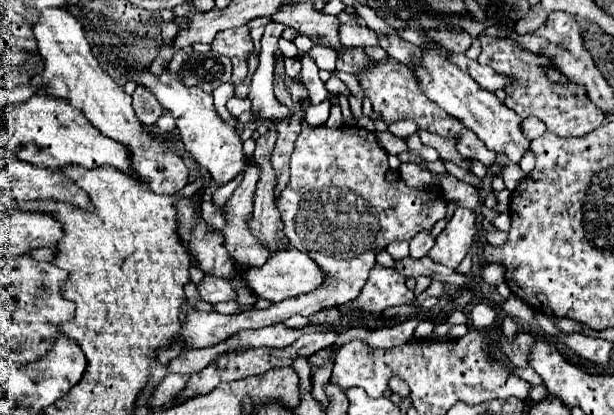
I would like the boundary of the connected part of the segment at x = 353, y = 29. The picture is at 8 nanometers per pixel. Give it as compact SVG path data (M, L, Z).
M346 21L340 23L340 31L338 37L342 41L342 45L346 47L362 47L362 45L378 45L378 35L372 29L360 27L354 21Z

